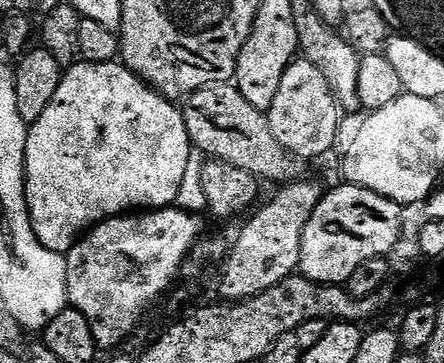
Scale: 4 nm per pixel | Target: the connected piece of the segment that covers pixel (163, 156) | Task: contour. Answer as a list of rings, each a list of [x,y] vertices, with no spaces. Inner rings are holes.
[[[79,60],[62,74],[60,87],[44,115],[26,130],[26,202],[36,239],[63,255],[101,221],[131,211],[173,206],[192,152],[182,109],[117,60],[93,65]]]

